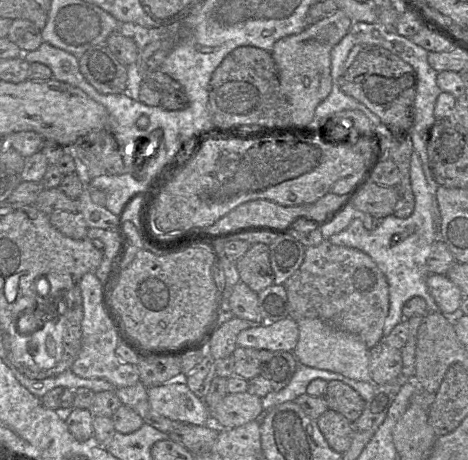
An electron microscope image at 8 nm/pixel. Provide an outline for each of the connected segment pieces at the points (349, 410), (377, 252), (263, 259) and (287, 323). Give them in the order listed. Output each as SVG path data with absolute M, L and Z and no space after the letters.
M329 381L323 399L329 410L340 413L351 423L361 416L366 403L353 388L341 381Z
M415 150L410 162L410 183L415 206L409 217L388 215L380 219L378 226L373 230L366 230L362 220L355 218L346 229L328 239L332 244L357 248L368 254L385 275L389 286L389 311L384 323L383 337L388 336L393 328L404 320L403 305L414 296L426 301L428 312L440 311L426 283L429 275L427 260L433 242L438 239L438 228L433 216L433 195L424 175L419 154Z
M255 243L236 261L240 281L256 293L274 284L270 262L270 248L264 243Z
M290 316L273 323L255 324L241 331L237 346L255 350L293 352L299 338L297 321Z

